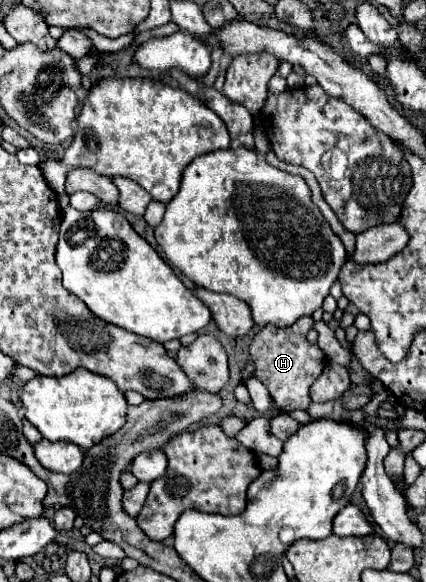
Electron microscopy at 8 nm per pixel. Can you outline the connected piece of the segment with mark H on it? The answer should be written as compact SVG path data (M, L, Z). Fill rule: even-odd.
M304 316L288 328L274 328L268 324L252 338L250 358L256 368L254 374L268 388L274 404L282 412L306 410L310 406L308 388L314 384L314 380L320 376L320 372L326 366L326 356L320 350L320 346L308 342L306 338L312 326L314 326L314 320L310 316Z

